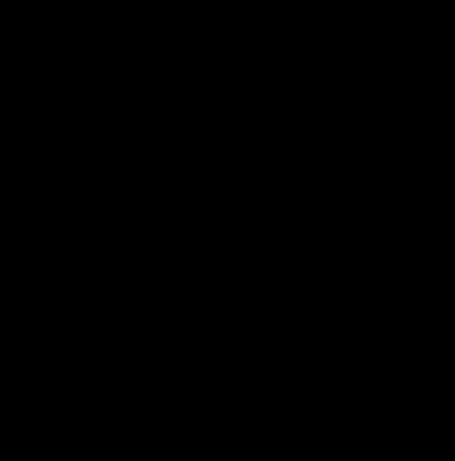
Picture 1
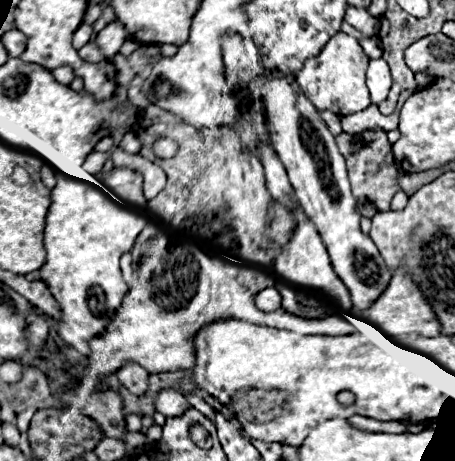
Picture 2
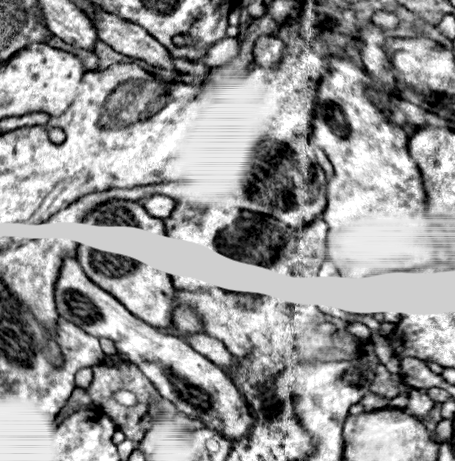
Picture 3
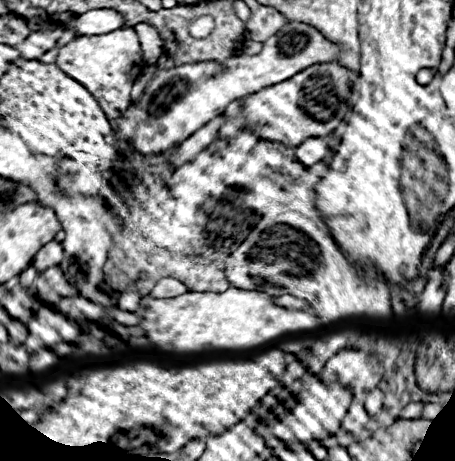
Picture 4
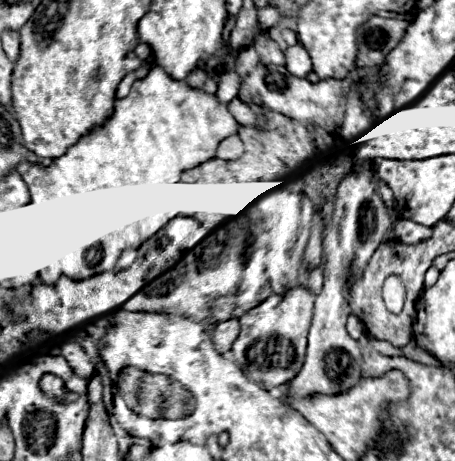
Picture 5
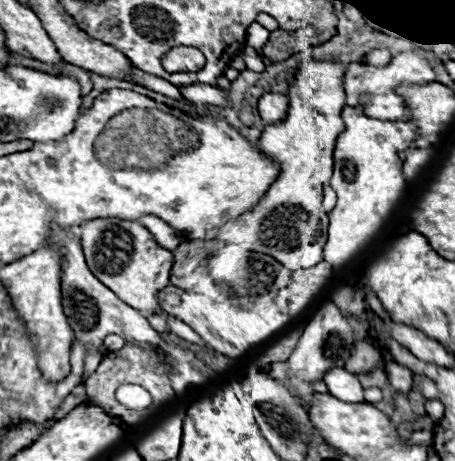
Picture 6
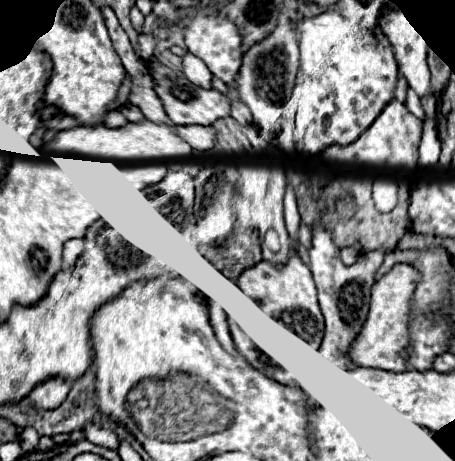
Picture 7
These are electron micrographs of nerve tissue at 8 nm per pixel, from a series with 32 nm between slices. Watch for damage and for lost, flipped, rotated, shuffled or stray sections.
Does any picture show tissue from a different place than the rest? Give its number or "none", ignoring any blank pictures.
none

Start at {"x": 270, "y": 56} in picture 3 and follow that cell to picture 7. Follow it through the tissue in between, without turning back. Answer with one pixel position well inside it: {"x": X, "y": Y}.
{"x": 49, "y": 392}

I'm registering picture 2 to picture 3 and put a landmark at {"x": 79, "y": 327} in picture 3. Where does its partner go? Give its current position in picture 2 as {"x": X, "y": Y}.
{"x": 380, "y": 252}

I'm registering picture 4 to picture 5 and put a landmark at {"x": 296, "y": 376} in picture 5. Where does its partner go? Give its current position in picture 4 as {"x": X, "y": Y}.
{"x": 331, "y": 61}

